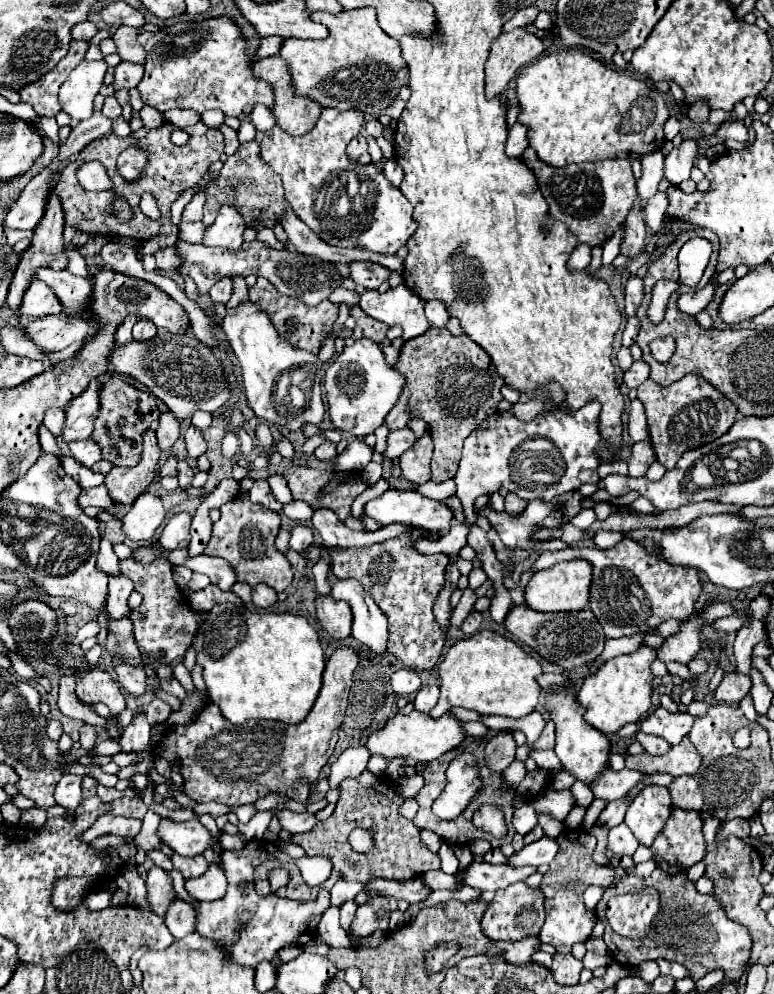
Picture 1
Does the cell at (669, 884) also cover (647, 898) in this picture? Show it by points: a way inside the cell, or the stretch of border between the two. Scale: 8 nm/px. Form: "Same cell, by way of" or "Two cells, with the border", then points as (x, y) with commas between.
Two cells, with the border (643, 938), (649, 935), (655, 918), (663, 909), (660, 901), (660, 892), (657, 889), (647, 886), (637, 893), (617, 894), (608, 901), (608, 904)

